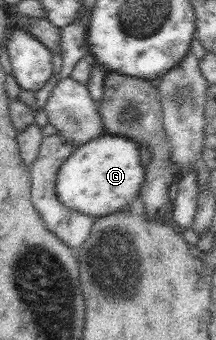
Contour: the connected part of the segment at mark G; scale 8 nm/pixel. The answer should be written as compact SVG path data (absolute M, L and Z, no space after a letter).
M105 131L98 138L93 138L82 146L75 148L70 156L59 168L55 191L60 202L71 210L77 210L82 214L88 214L96 218L106 216L114 211L123 208L132 208L134 199L140 200L139 190L142 181L145 180L145 168L140 162L140 146L136 141L119 134L112 134Z

